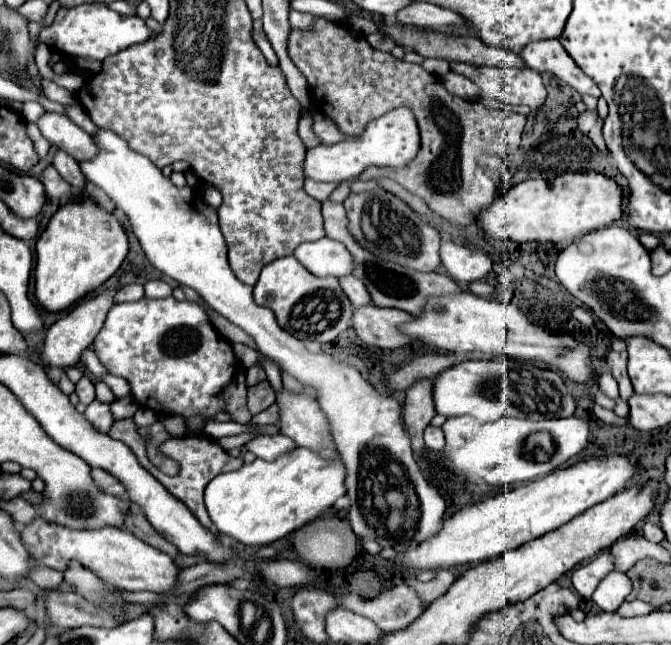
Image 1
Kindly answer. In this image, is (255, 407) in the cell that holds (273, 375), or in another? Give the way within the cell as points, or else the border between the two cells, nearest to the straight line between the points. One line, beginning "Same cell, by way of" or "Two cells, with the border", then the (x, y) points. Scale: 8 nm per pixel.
Two cells, with the border (266, 379), (274, 389), (274, 392), (276, 392), (277, 394)

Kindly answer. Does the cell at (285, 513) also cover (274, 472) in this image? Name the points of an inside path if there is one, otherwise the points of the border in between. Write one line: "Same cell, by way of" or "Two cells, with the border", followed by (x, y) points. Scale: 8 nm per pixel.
Same cell, by way of (279, 512), (261, 502)

